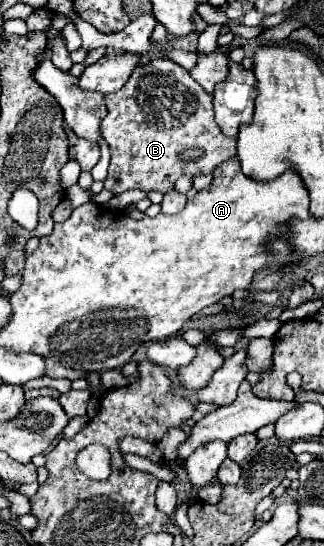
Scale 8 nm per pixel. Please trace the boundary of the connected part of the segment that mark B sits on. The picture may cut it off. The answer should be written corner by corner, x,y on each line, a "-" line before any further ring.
154,58
142,66
138,66
130,80
118,92
106,94
106,108
108,116
102,120
100,130
102,138
110,146
110,168
104,186
116,194
138,188
148,193
150,190
168,192
174,182
184,176
198,176
198,174
212,174
212,170
236,156
236,138
228,138
222,134
220,126
214,122
212,110
212,96
176,62
168,58

